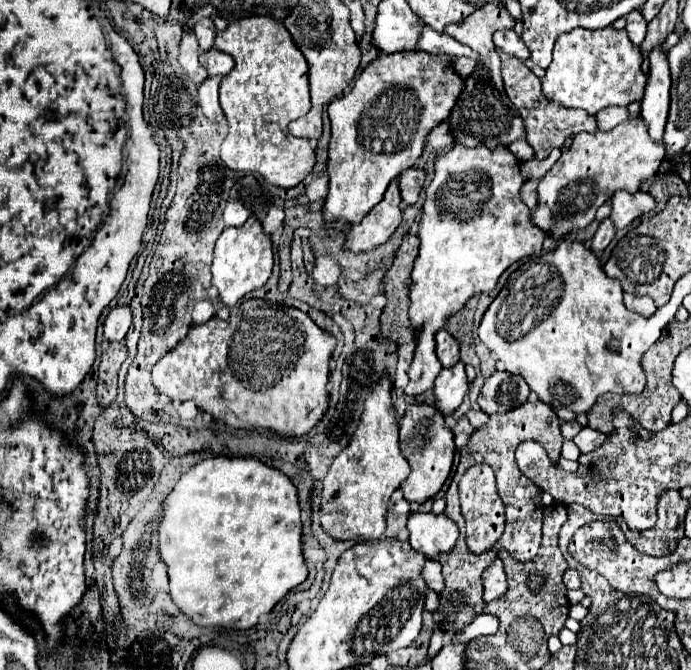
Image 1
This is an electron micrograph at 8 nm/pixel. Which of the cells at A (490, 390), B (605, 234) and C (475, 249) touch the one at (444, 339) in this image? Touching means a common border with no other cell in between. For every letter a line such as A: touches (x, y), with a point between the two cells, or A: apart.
A: apart
B: apart
C: touches (434, 347)

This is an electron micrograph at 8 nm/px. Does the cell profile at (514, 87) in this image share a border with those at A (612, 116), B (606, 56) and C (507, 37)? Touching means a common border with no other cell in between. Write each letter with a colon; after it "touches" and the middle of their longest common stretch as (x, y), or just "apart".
A: touches (596, 122)
B: touches (562, 104)
C: touches (518, 58)

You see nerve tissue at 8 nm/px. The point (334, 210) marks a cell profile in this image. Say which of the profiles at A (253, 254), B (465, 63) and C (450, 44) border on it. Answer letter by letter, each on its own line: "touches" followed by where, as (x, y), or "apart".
A: apart
B: touches (456, 70)
C: touches (435, 53)

